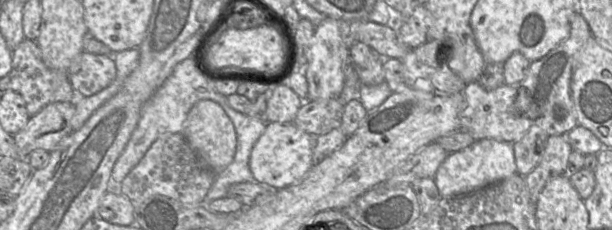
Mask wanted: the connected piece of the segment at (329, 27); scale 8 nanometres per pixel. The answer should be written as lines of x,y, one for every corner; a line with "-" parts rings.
326,17
316,26
309,50
309,61
304,68
304,75
308,82
307,100
329,99
340,95
345,83
342,61
345,59
346,54
349,54
349,52
342,41
341,23

